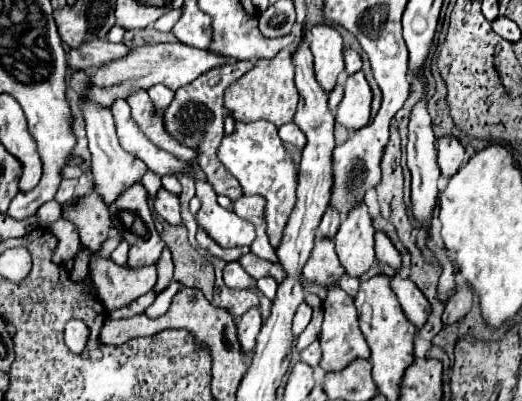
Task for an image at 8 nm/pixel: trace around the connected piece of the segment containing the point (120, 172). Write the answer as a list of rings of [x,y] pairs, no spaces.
[[[73,72],[71,74],[71,88],[75,90],[77,98],[79,98],[79,106],[83,110],[85,116],[85,124],[87,124],[87,138],[89,138],[89,150],[91,150],[91,172],[93,172],[93,188],[95,192],[103,198],[103,202],[107,206],[113,204],[113,200],[117,200],[117,194],[125,192],[125,188],[131,188],[133,184],[141,182],[143,174],[147,172],[147,166],[143,160],[139,160],[137,156],[131,156],[129,152],[125,152],[119,144],[119,138],[115,134],[115,122],[113,116],[107,108],[101,108],[99,104],[85,100],[85,94],[89,90],[89,74],[87,72]]]

